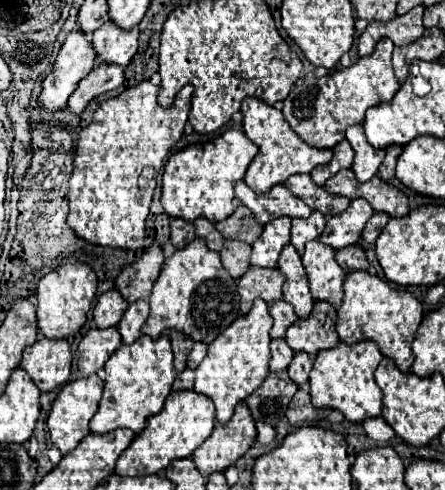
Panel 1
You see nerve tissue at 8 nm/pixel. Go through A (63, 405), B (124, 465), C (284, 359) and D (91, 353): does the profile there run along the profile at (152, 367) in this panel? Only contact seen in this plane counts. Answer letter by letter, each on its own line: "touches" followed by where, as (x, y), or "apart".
A: touches (97, 408)
B: touches (155, 413)
C: apart
D: touches (112, 355)

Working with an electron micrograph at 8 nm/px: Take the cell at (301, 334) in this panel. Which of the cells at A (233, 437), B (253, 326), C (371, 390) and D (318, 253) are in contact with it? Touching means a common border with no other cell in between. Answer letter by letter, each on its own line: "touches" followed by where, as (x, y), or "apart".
A: apart
B: apart
C: touches (326, 348)
D: touches (327, 301)

